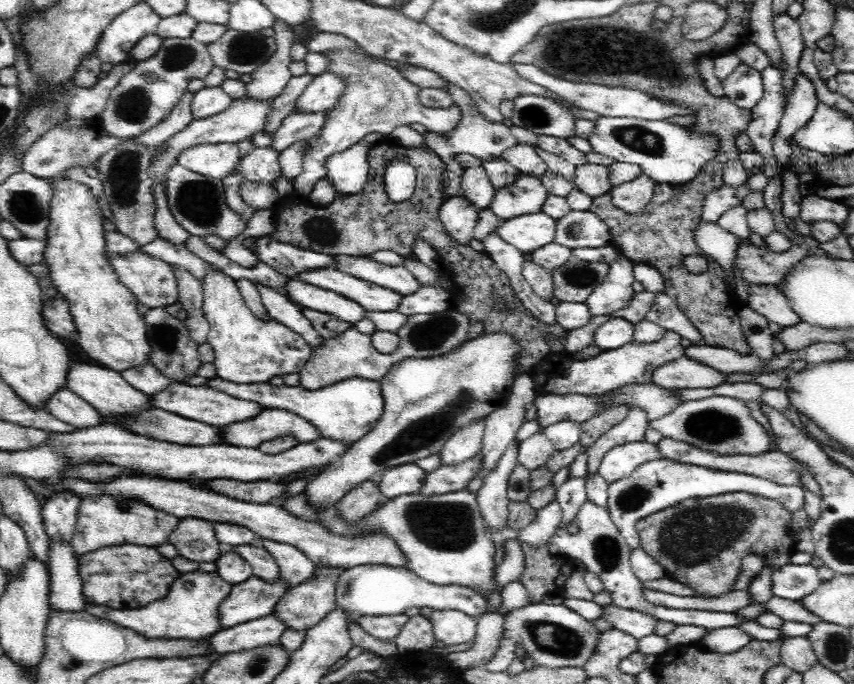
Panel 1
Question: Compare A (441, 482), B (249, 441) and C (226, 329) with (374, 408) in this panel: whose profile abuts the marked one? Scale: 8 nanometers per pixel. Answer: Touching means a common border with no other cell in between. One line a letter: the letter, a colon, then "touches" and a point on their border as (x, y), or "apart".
A: apart
B: touches (297, 415)
C: touches (240, 382)

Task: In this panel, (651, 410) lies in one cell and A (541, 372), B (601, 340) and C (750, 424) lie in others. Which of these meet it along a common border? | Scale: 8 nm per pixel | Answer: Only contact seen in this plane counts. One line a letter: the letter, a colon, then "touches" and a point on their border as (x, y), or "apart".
A: touches (623, 385)
B: apart
C: touches (666, 413)

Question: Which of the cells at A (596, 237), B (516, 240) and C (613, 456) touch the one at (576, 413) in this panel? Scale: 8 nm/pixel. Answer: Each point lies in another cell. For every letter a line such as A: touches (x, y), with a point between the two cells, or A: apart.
A: apart
B: apart
C: apart

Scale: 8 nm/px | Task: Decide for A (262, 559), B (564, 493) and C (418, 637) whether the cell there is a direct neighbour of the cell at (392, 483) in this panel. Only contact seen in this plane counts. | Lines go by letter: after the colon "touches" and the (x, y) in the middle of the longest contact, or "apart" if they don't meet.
A: apart
B: apart
C: apart

